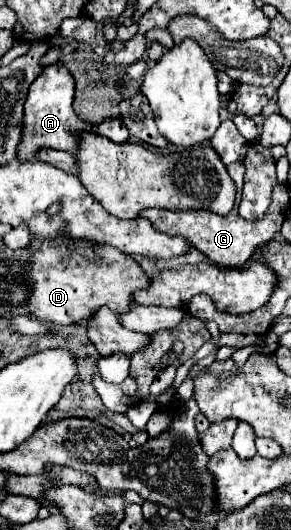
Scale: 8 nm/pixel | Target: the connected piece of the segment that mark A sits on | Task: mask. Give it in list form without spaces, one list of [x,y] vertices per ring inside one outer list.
[[[57,64],[43,68],[43,74],[39,74],[39,78],[31,84],[27,100],[25,100],[23,138],[21,138],[19,148],[17,148],[17,160],[21,160],[21,162],[37,160],[39,150],[43,150],[45,144],[53,144],[55,150],[79,152],[79,136],[85,132],[105,136],[117,144],[123,144],[129,140],[129,130],[125,128],[125,124],[119,118],[103,120],[97,126],[91,126],[87,122],[83,122],[81,118],[77,118],[77,114],[73,112],[73,106],[71,106],[73,104],[73,92],[75,92],[75,82],[73,82],[71,74],[67,72],[67,68],[57,66]]]

